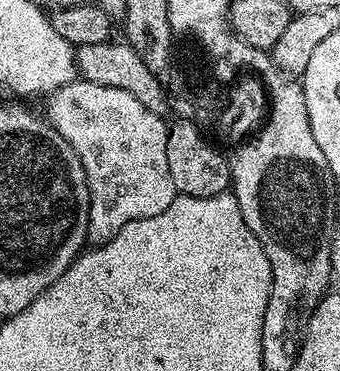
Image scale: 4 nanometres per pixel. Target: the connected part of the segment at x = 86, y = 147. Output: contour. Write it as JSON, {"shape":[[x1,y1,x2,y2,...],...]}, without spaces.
{"shape":[[74,81,63,85,58,91,50,91,44,100,44,118,75,149,79,161,87,177,89,190,89,238,93,245,105,243,123,225,131,221,139,221,143,217,155,217,155,213,163,213,167,205,175,197,171,169,167,169,167,137,169,127,160,115,151,113,144,105,135,101,131,93,123,93,123,89,111,89,107,85,95,85,84,81]]}

